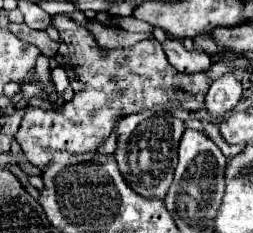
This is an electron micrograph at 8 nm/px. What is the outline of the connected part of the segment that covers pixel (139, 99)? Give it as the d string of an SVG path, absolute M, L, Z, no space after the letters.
M54 16L62 42L70 52L70 66L76 78L84 84L84 90L76 92L60 112L40 112L40 108L26 108L22 124L16 132L16 142L22 146L32 166L44 172L52 162L56 150L70 154L96 152L100 144L112 134L116 120L142 110L188 110L196 112L204 108L204 96L214 80L206 72L184 74L170 66L162 44L156 38L142 40L132 48L98 48L94 36L80 24L66 16Z

